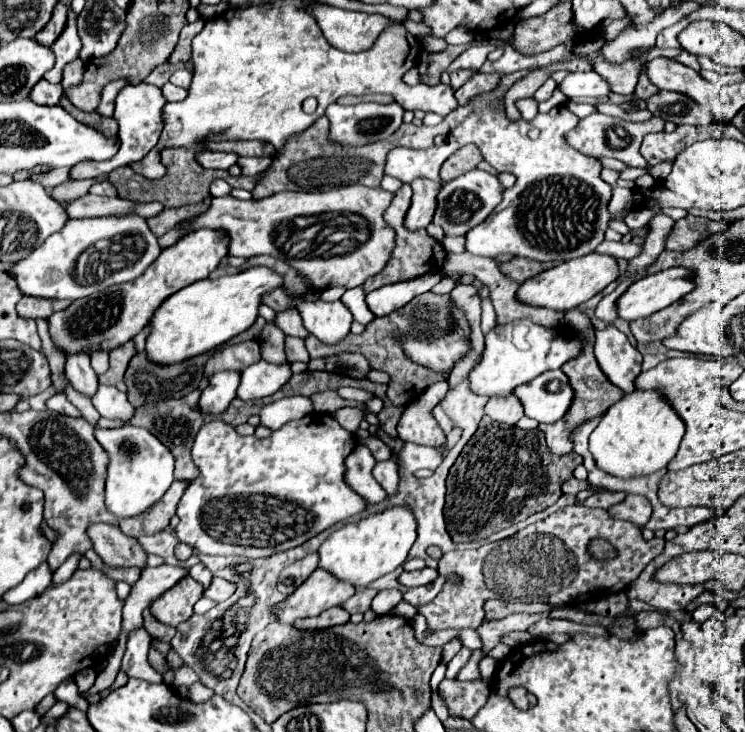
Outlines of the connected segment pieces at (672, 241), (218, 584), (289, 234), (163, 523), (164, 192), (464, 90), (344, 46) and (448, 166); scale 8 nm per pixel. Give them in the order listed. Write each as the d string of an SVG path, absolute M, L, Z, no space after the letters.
M688 214L686 218L682 218L674 224L672 234L666 238L666 248L684 252L684 250L698 246L704 238L708 238L712 234L722 234L726 230L728 230L726 222L712 222L708 218Z
M214 578L210 588L204 592L204 596L210 600L216 600L216 602L222 602L222 600L228 600L234 592L236 592L236 584L226 582L222 578Z
M344 186L328 192L280 192L264 200L236 200L232 196L212 198L210 208L200 214L190 230L212 228L226 230L230 236L230 254L252 258L256 254L270 254L280 260L286 260L290 266L300 270L314 288L330 288L330 286L346 286L356 288L362 286L370 276L384 270L388 260L392 258L392 250L396 246L396 232L384 222L384 212L390 206L394 194L382 188L368 186Z
M176 480L168 492L162 496L162 500L158 500L158 504L150 506L146 512L134 516L134 518L124 518L120 522L120 530L126 536L142 536L142 534L156 534L160 530L164 530L170 522L170 518L176 514L176 506L186 490L188 482L186 480Z
M166 148L166 150L162 150L162 164L168 168L168 172L162 180L146 180L144 176L136 174L130 166L116 168L114 172L110 172L108 180L116 186L118 198L124 198L124 200L130 200L130 202L154 202L154 200L158 200L160 204L164 204L164 208L180 208L180 206L198 204L198 202L206 200L208 194L210 194L208 186L216 178L224 178L232 188L244 188L248 192L252 192L254 186L260 180L258 176L238 176L238 178L234 178L226 170L204 170L202 166L198 166L194 156L196 154L188 148Z
M474 72L472 78L462 86L458 88L458 92L454 94L458 104L464 106L468 104L472 98L480 96L480 94L488 94L488 92L494 92L498 86L500 86L500 74L486 74L486 72Z
M312 4L312 6L326 40L334 48L344 52L362 52L370 48L378 38L378 32L382 32L386 24L394 22L380 14L350 12L328 4Z
M468 144L457 150L450 156L440 168L442 182L450 182L452 178L458 178L470 170L474 170L482 162L482 156L473 144Z

